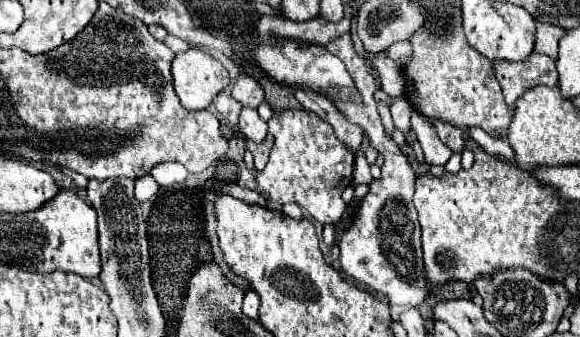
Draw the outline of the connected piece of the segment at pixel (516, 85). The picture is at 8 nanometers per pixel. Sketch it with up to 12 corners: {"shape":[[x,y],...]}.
{"shape":[[531,54],[525,62],[495,62],[509,106],[527,88],[559,82],[555,60]]}

